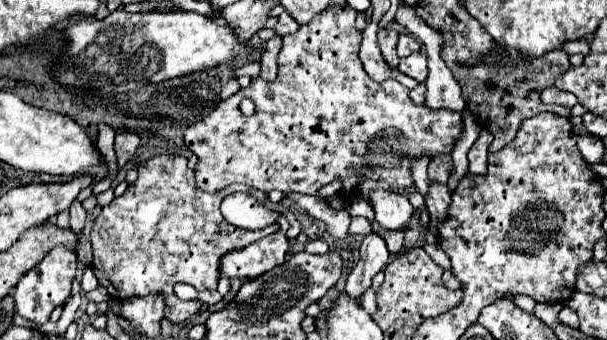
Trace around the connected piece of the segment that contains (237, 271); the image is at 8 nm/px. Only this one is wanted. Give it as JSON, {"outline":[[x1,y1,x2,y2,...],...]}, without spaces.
{"outline":[[280,221,280,229,260,241,250,243,246,249,230,251,226,257,222,257,222,273,226,277,246,277,254,279,266,271,270,271,276,265,284,263,286,251,288,251,288,221]]}

